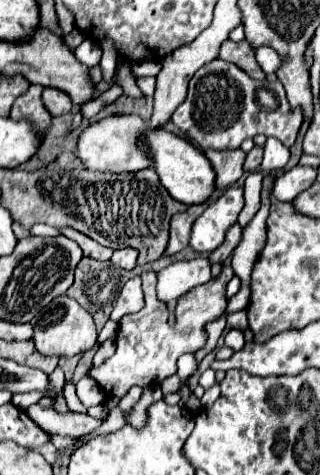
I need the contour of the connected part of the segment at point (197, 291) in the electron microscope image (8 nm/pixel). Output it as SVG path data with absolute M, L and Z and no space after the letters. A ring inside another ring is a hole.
M230 259L224 261L222 273L214 279L210 279L204 285L196 285L192 291L184 293L176 301L176 325L168 325L168 305L156 297L156 273L154 271L144 271L140 275L142 279L142 289L146 295L146 305L132 315L124 315L120 319L120 329L118 329L118 349L116 353L100 367L92 367L90 375L100 383L100 387L112 395L122 399L130 387L140 385L152 385L160 383L166 377L176 373L176 361L184 353L196 353L206 345L208 333L206 333L206 323L220 319L226 313L226 283L232 279L234 271L230 267Z

